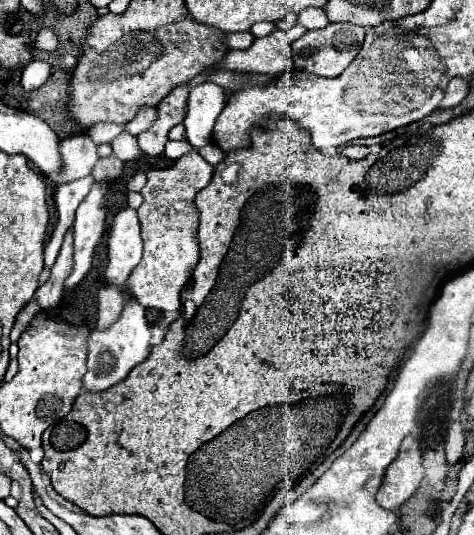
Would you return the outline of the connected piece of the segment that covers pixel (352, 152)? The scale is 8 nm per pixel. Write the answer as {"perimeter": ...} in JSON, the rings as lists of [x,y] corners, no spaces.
{"perimeter":[[[346,145],[342,153],[344,153],[348,159],[364,159],[370,151],[368,151],[368,147],[364,147],[364,145]]]}

